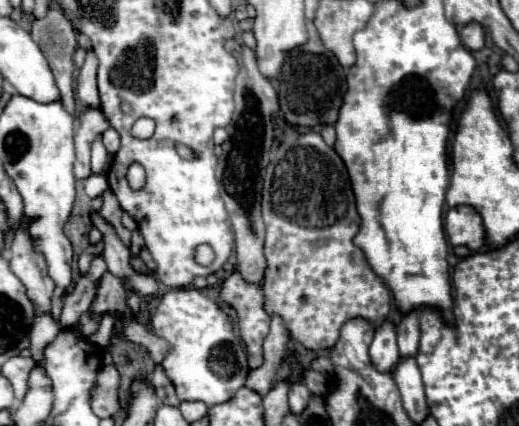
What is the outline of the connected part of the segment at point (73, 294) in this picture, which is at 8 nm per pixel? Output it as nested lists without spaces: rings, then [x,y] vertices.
[[[94,257],[88,275],[80,277],[78,283],[76,283],[76,287],[70,289],[70,291],[66,291],[62,295],[64,307],[62,307],[62,313],[58,317],[62,329],[72,329],[80,321],[80,315],[90,309],[92,299],[96,295],[94,283],[104,275],[104,271],[106,271],[104,259],[102,257]]]

